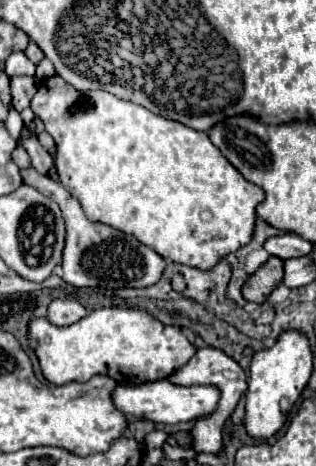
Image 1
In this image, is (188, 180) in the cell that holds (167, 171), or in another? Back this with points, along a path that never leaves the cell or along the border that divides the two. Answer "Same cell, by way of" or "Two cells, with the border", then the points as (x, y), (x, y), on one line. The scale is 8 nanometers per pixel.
Same cell, by way of (182, 169)

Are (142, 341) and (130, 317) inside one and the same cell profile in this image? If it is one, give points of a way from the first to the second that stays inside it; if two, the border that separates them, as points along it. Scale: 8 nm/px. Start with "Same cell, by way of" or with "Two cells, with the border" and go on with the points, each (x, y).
Same cell, by way of (130, 332)

